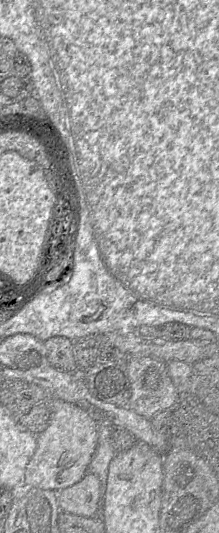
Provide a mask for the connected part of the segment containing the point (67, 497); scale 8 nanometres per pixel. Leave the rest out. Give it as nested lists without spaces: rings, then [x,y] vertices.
[[[87,473],[79,482],[57,492],[61,512],[84,517],[98,516],[101,511],[101,485],[99,478]]]

